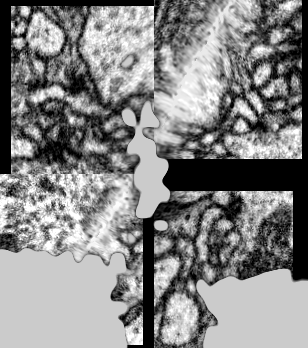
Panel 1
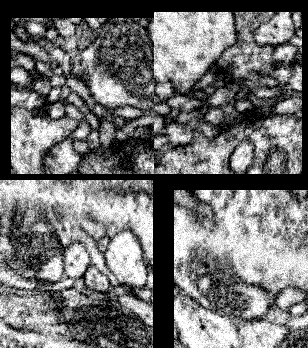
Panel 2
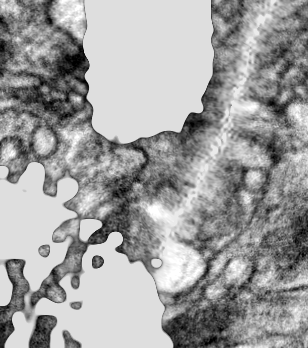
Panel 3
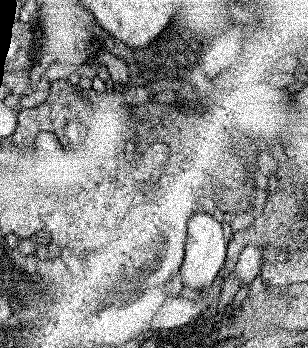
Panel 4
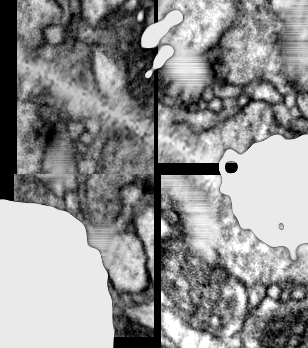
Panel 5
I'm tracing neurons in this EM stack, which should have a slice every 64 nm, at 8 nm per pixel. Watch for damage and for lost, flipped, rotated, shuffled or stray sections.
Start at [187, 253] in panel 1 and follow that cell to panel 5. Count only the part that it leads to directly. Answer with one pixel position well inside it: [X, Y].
[134, 198]

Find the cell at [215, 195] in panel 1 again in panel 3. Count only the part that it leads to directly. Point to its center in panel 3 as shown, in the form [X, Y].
[250, 157]

